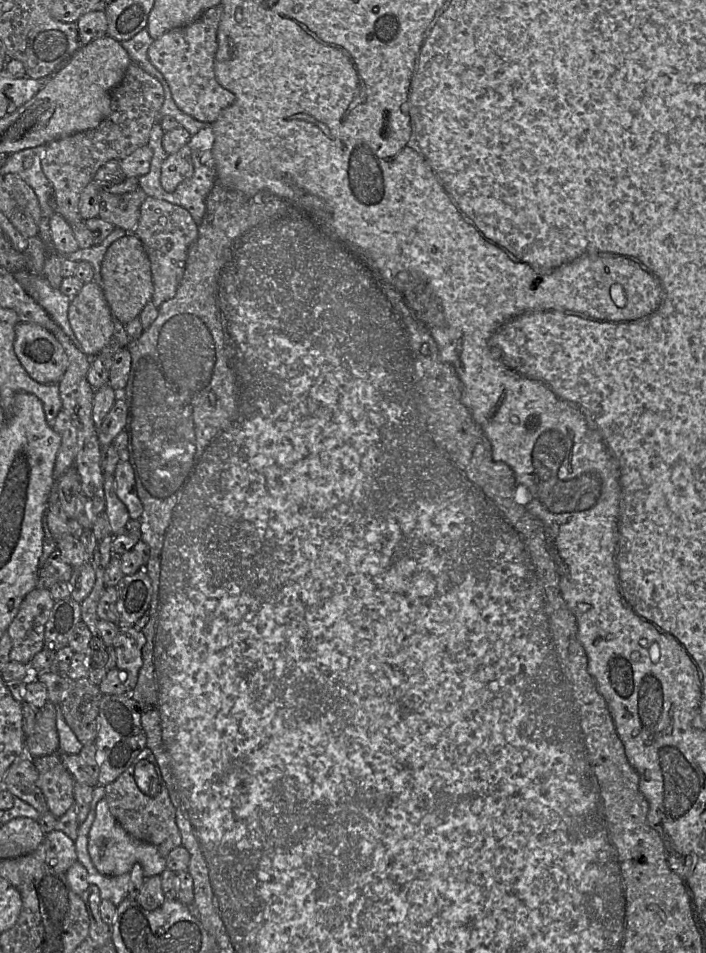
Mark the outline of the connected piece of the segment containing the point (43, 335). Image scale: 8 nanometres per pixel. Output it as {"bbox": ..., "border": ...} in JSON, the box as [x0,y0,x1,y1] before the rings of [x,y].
{"bbox":[14,322,67,384],"border":[[[18,322],[14,351],[27,374],[41,384],[58,383],[67,365],[67,355],[55,336],[40,325]]]}

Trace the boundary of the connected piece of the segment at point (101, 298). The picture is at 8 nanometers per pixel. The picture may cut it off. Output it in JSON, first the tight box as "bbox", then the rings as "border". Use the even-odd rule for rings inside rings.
{"bbox":[68,281,113,360],"border":[[[95,281],[84,283],[71,299],[68,318],[80,343],[80,350],[90,360],[112,341],[113,314],[102,287]]]}

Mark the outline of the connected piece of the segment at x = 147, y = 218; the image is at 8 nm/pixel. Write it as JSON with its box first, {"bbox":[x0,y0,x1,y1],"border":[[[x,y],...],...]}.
{"bbox":[134,196,198,308],"border":[[[148,196],[141,205],[134,234],[141,240],[149,257],[154,287],[152,302],[159,308],[177,291],[185,271],[189,247],[198,237],[198,225],[184,207]]]}

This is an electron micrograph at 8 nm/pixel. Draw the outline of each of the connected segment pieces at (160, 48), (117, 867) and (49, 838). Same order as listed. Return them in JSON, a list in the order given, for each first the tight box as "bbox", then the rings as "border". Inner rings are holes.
[{"bbox":[148,3,236,125],"border":[[[221,3],[211,7],[191,24],[167,31],[154,40],[148,49],[151,63],[167,81],[178,108],[210,125],[236,98],[231,91],[218,83],[214,72],[214,59],[218,47],[217,31],[222,13]]]},{"bbox":[88,798,166,879],"border":[[[105,798],[100,800],[96,806],[95,819],[89,832],[88,852],[97,871],[107,876],[128,873],[135,864],[142,866],[145,879],[161,875],[166,869],[166,860],[157,848],[129,835],[111,814]]]},{"bbox":[45,829,77,873],"border":[[[57,829],[45,835],[46,864],[57,872],[66,873],[77,861],[75,841]]]}]

